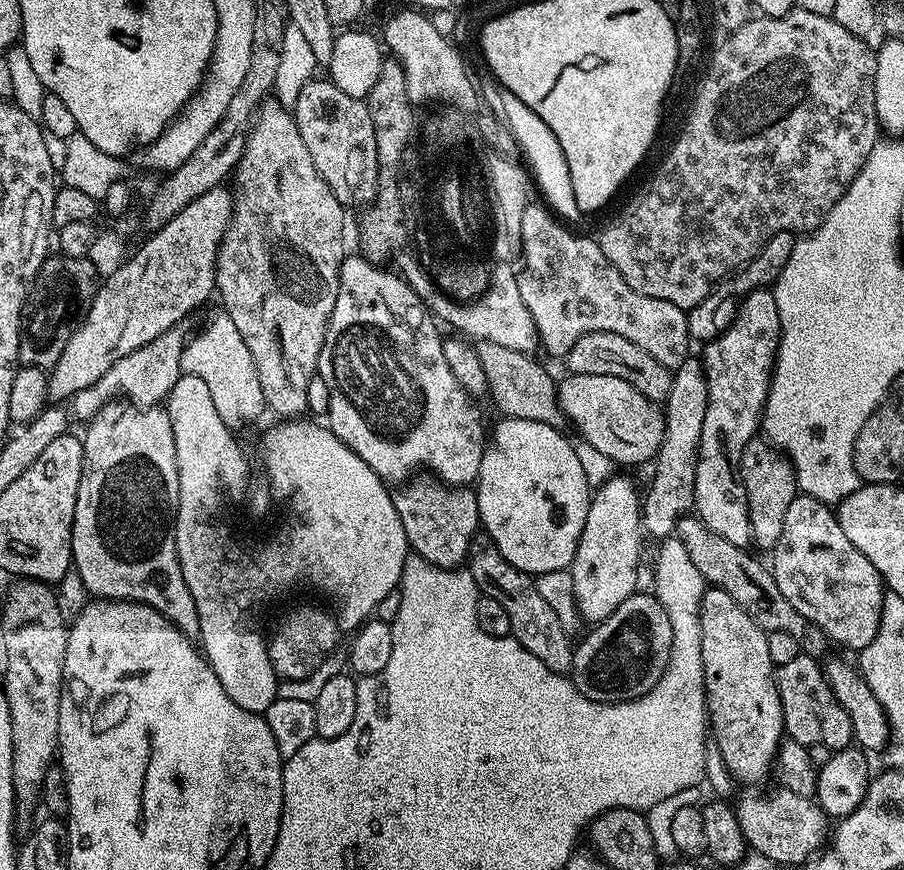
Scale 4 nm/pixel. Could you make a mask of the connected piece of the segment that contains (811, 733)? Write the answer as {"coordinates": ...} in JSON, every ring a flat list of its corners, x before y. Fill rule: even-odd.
{"coordinates":[[802,654,791,662,779,665,774,675,782,702,782,718,787,739,805,746,821,744,833,750,849,747,853,743,850,714,846,714,838,698,834,698,817,657]]}

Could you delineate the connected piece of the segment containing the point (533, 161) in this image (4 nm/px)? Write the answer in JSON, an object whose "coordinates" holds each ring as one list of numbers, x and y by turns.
{"coordinates":[[485,75,484,92,482,88,482,96,488,99,488,104,496,112,501,112,502,120,507,125,509,131,512,132,514,139,520,145,523,159,528,159,527,167,530,169,531,175,540,183,540,188,544,191,547,207,551,209,557,217,563,218,565,221,581,219,582,213,578,202,574,202,574,186,570,186,570,170,566,166,566,158,562,154,562,146,558,146,558,138,554,138,554,134,550,130,550,126,546,126,546,122,542,122,542,118,538,118,538,114,534,114,534,110,530,110,517,98,509,88,505,88,495,76]]}

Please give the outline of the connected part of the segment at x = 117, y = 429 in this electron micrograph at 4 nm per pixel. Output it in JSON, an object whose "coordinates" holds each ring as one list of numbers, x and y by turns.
{"coordinates":[[109,402,103,404,100,411,87,421,85,432,82,432,84,442,84,457,82,458,82,478,78,482,78,498,74,506,74,522,72,523,72,562,74,571,80,575,86,586,89,597,105,600,127,600,145,604,158,610,185,636,192,638,200,631,198,626,198,610,194,606,194,598,190,594,190,586,186,586,186,578,182,578,182,566,176,553,176,511,180,505,180,487,178,486,178,466,174,450,174,430,170,426,168,409,164,406,141,408,131,402]]}

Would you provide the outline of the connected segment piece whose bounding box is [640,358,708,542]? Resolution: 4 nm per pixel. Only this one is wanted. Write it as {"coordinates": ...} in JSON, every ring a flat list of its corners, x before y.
{"coordinates":[[690,358,682,362,680,368,675,369,670,386,670,394,666,401,664,413,664,441,657,452,654,461,656,473,652,476,652,485,642,496,640,510,640,526,645,537,653,536,659,542,675,533,676,524,684,516,689,515,694,508,694,478,698,466,698,454,700,453,700,439,702,438,702,422,706,422,706,410,708,409,708,380,704,377,704,369,701,361]]}

